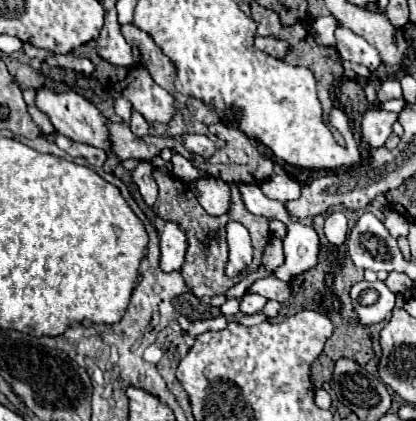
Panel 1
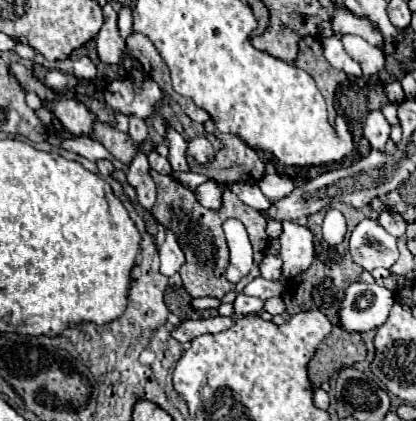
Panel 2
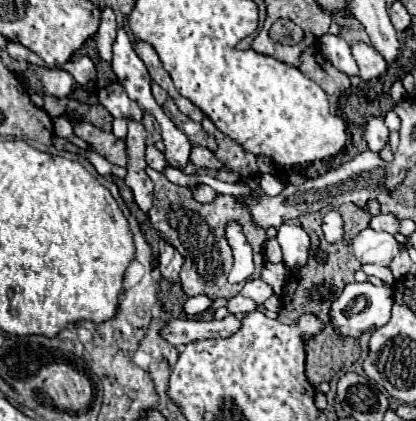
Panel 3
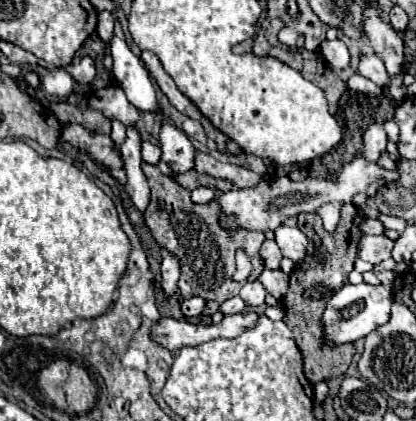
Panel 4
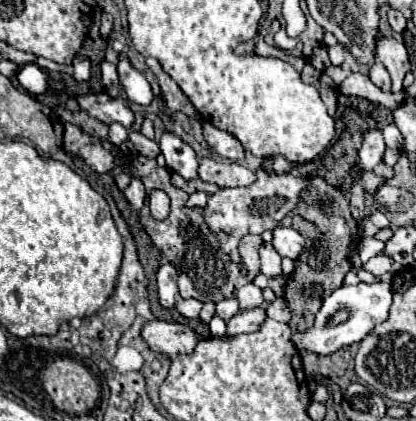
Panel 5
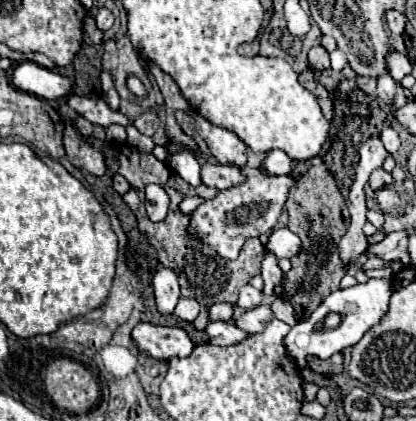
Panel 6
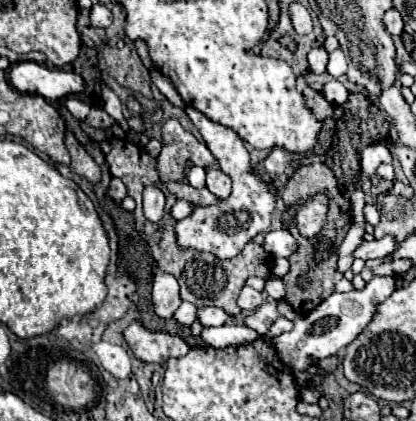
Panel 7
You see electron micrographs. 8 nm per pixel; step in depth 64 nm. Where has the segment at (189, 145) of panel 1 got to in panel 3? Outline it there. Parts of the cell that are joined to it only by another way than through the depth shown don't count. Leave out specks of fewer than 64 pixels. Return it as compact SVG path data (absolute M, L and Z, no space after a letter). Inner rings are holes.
M194 146L190 160L196 168L212 168L212 170L222 170L224 168L224 164L218 162L218 158L204 146Z

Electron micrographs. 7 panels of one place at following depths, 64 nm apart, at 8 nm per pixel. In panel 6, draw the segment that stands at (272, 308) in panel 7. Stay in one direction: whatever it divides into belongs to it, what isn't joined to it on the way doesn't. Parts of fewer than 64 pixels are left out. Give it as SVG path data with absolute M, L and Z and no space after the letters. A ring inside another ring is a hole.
M262 304L258 308L252 308L248 312L244 312L238 320L236 320L236 326L250 332L250 334L256 334L256 332L262 332L266 328L266 324L274 318L270 306Z

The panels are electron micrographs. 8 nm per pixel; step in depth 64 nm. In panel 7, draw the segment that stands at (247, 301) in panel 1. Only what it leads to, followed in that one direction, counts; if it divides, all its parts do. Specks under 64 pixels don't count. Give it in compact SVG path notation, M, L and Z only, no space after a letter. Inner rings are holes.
M198 308L196 316L204 328L206 326L222 326L230 320L230 316L222 308Z

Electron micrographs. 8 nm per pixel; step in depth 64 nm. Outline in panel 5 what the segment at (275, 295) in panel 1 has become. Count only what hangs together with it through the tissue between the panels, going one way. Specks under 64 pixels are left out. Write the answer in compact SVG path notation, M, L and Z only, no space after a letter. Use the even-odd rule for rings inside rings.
M246 284L238 290L238 302L240 302L240 310L248 310L248 308L256 308L262 306L264 298L262 298L262 290L256 288L254 284Z

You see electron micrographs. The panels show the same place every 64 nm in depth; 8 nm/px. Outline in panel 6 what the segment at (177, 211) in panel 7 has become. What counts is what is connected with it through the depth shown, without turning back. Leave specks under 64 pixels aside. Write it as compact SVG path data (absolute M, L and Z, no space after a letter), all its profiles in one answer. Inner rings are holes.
M194 196L194 198L184 198L180 204L178 204L178 210L182 212L182 214L192 214L200 204L202 204L204 200L200 198L200 196Z

